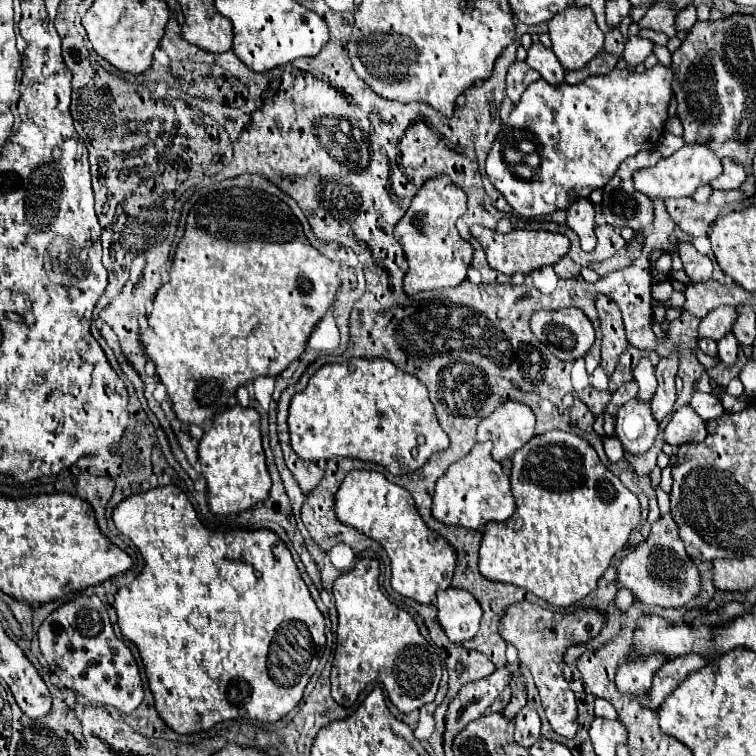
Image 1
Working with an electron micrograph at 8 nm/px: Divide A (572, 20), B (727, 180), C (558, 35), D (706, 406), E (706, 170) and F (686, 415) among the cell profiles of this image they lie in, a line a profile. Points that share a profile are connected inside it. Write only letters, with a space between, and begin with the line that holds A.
A C
B
D
E
F

